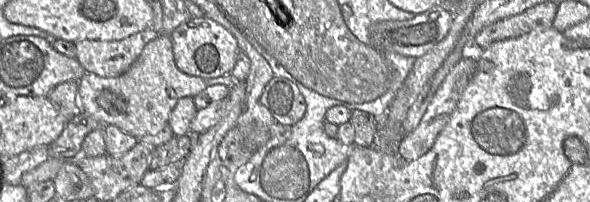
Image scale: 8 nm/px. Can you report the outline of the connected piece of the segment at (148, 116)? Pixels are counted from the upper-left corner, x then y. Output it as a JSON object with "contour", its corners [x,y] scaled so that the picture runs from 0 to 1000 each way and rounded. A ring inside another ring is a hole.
{"contour":[[[269,168],[251,208],[222,332],[200,381],[176,386],[146,356],[132,406],[137,545],[175,619],[193,619],[220,668],[239,683],[268,658],[285,614],[286,574],[303,490],[329,480],[349,426],[346,386],[305,351],[293,277],[286,173]]]}

